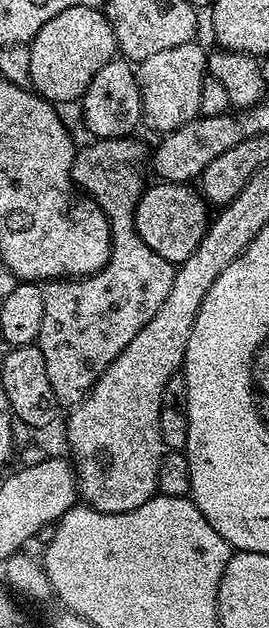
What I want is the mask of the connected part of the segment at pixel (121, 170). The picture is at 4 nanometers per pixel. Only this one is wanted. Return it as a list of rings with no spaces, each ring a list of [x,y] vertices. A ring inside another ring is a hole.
[[[129,136],[89,141],[89,146],[81,145],[77,149],[72,161],[73,183],[79,189],[81,186],[84,189],[81,191],[97,202],[108,217],[108,227],[112,229],[112,251],[108,263],[97,274],[52,280],[44,286],[44,315],[36,342],[42,352],[42,360],[46,360],[46,376],[50,376],[50,388],[54,388],[56,401],[64,408],[78,405],[87,396],[92,385],[126,348],[126,344],[130,344],[130,340],[134,340],[134,336],[138,336],[138,332],[142,332],[142,328],[154,320],[154,312],[162,308],[166,296],[170,296],[170,284],[174,284],[177,267],[162,260],[158,252],[150,252],[150,248],[146,248],[146,240],[142,240],[136,231],[136,205],[146,189],[146,181],[139,170],[143,162],[145,165],[146,150],[144,154],[144,146],[138,139]]]

